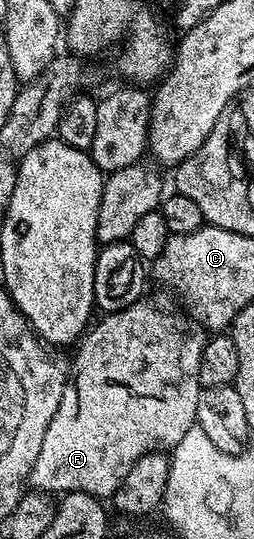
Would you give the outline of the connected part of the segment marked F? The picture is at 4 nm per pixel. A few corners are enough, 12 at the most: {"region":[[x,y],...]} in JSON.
{"region":[[140,300],[69,362],[32,491],[110,499],[195,425],[208,335]]}

